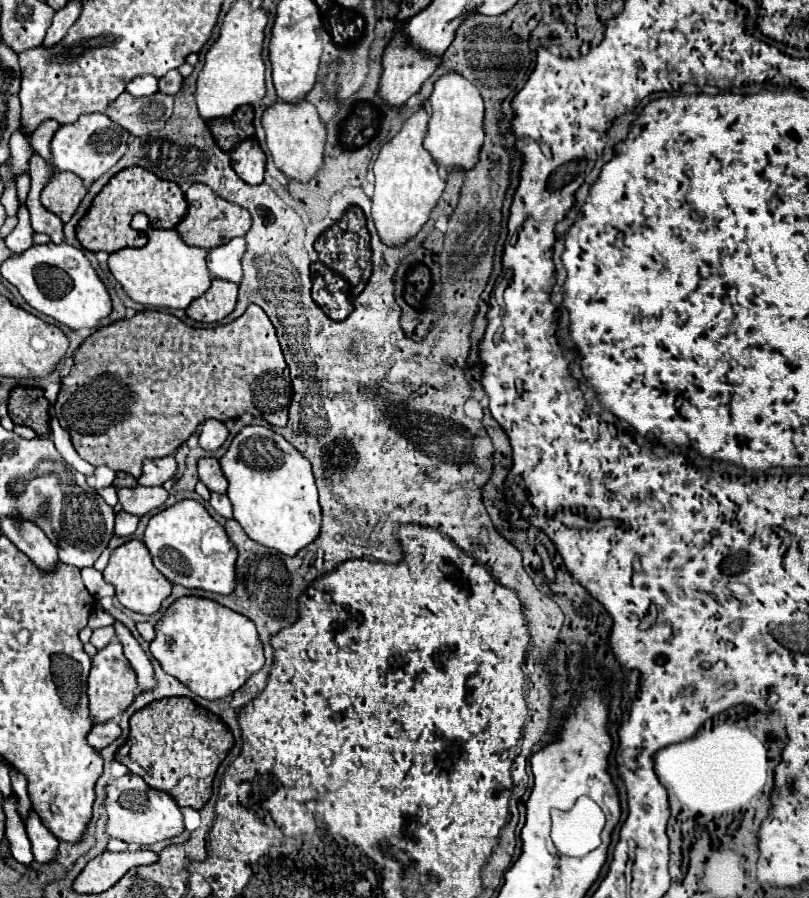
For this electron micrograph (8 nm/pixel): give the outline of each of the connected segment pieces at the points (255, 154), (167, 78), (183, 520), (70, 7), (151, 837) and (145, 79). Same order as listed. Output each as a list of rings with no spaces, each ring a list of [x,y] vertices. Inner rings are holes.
[[[256,137],[242,141],[234,151],[230,153],[234,171],[242,177],[242,181],[250,185],[260,185],[266,171],[266,155],[260,149],[260,143]]]
[[[178,69],[168,71],[162,79],[160,79],[160,91],[168,93],[168,95],[176,95],[182,87],[182,75],[178,73]]]
[[[184,499],[158,515],[146,527],[144,543],[154,557],[154,567],[170,581],[188,589],[204,589],[218,595],[230,595],[236,587],[238,551],[228,539],[224,527],[204,509],[204,505]],[[212,539],[212,547],[204,551],[202,541]]]
[[[68,1],[68,5],[64,9],[56,11],[54,21],[48,29],[48,35],[44,39],[44,47],[50,47],[50,45],[58,43],[66,35],[66,31],[76,23],[80,13],[82,13],[82,1]]]
[[[124,775],[112,785],[106,787],[106,809],[108,809],[108,825],[106,831],[110,837],[122,839],[126,843],[138,843],[138,845],[152,845],[156,841],[178,837],[184,831],[184,819],[182,811],[176,805],[176,801],[154,787],[150,787],[142,777],[138,775]]]
[[[140,75],[140,77],[134,77],[130,83],[126,83],[126,91],[140,99],[140,97],[148,97],[148,95],[154,95],[158,91],[158,79],[152,77],[152,75]]]

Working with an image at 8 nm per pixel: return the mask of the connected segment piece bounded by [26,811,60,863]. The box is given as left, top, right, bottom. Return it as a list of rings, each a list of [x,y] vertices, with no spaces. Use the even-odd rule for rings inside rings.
[[[34,811],[30,813],[30,819],[26,821],[26,833],[32,843],[32,853],[34,853],[36,863],[56,861],[60,841],[54,839],[54,835],[50,835],[50,831],[46,831],[46,827],[38,819],[38,815],[34,815]]]

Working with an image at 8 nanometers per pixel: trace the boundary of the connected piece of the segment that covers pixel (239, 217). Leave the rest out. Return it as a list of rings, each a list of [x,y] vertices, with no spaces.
[[[194,183],[190,187],[190,191],[186,191],[186,199],[190,203],[188,207],[188,215],[184,217],[184,221],[176,227],[184,239],[186,245],[194,245],[194,247],[204,247],[204,249],[214,249],[218,245],[228,243],[234,237],[244,237],[250,227],[252,227],[252,217],[250,213],[236,205],[230,203],[222,197],[218,197],[208,185],[204,183]]]

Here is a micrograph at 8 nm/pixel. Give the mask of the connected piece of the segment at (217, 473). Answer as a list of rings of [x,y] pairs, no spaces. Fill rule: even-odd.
[[[200,459],[198,461],[198,473],[200,473],[200,481],[210,489],[210,491],[218,491],[218,493],[226,493],[226,477],[220,469],[220,461],[218,459]]]

